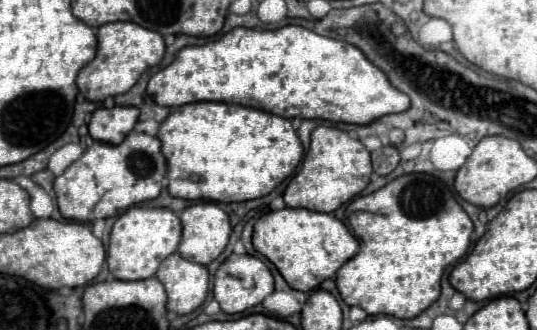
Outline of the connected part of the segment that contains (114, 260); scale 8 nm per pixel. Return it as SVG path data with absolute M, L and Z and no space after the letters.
M131 207L117 217L111 229L111 241L107 251L109 271L115 279L137 281L157 273L157 267L165 257L177 251L181 241L179 215L167 207Z

